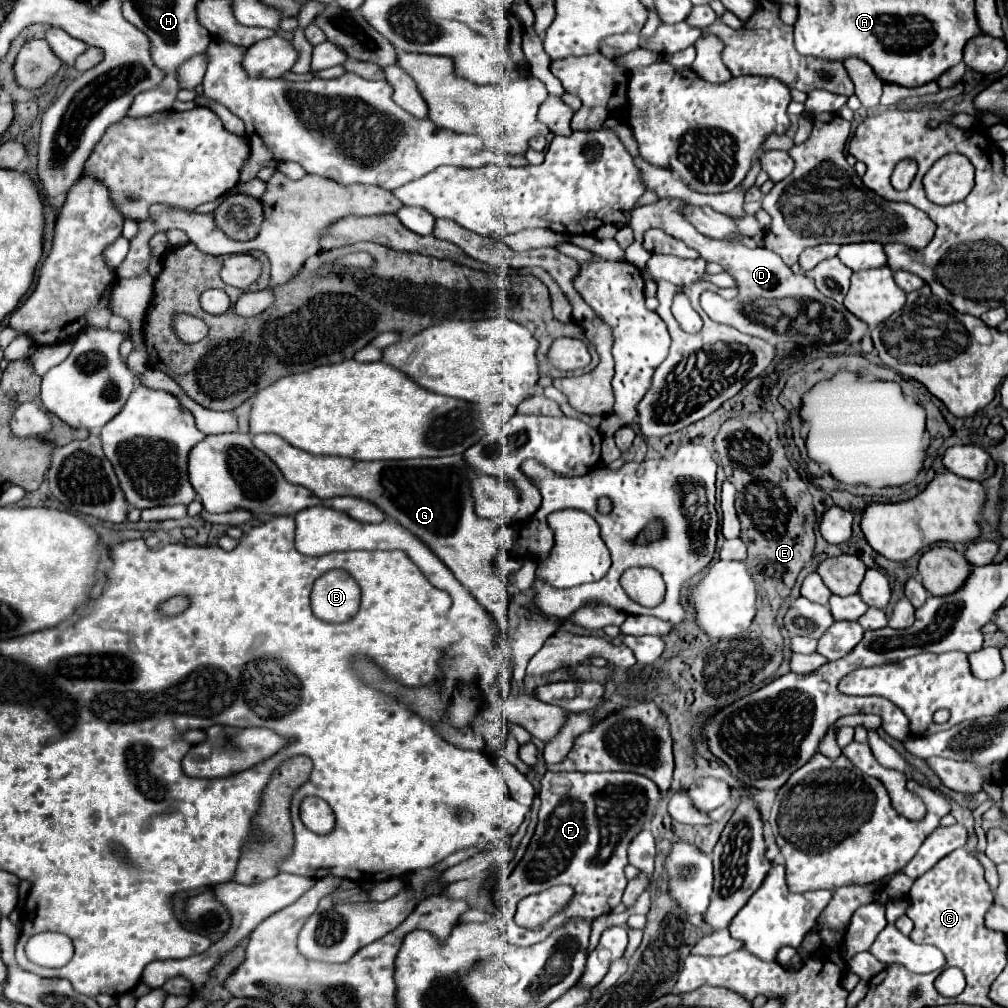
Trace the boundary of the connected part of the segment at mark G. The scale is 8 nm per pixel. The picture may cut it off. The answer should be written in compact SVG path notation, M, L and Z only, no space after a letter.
M257 434L253 436L253 444L279 466L291 484L309 488L321 500L355 496L375 504L387 518L393 518L425 546L429 546L433 554L451 568L455 578L469 588L473 598L477 598L479 604L483 604L487 612L495 616L499 626L503 630L509 628L507 584L495 574L493 568L493 556L501 552L497 528L491 520L475 514L475 500L471 496L471 480L475 470L467 464L463 454L399 462L355 462L337 456L311 456L273 434Z

